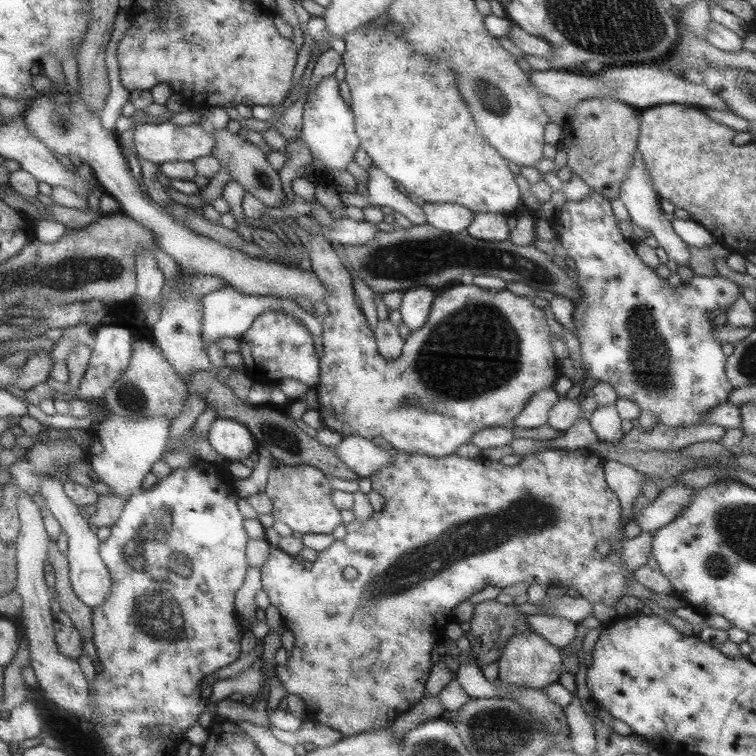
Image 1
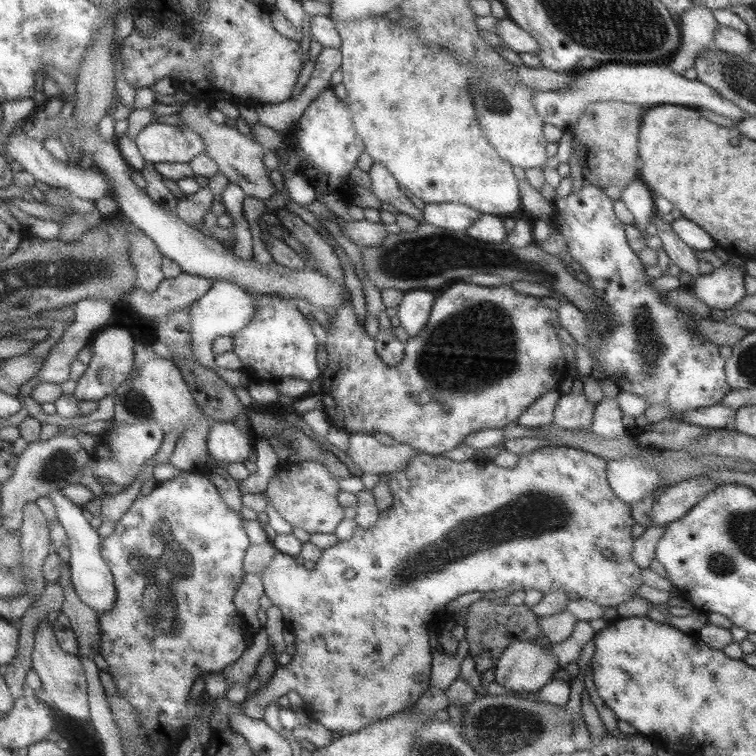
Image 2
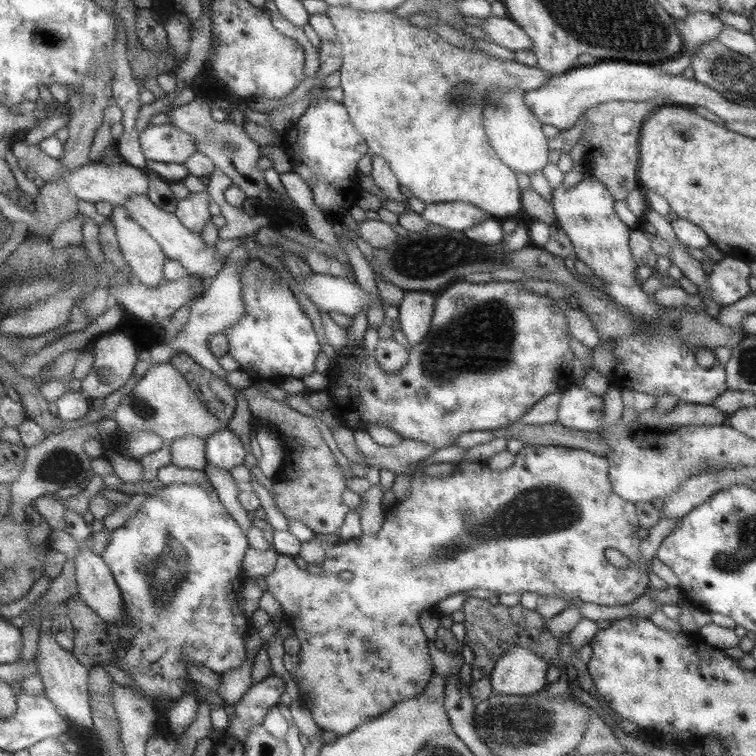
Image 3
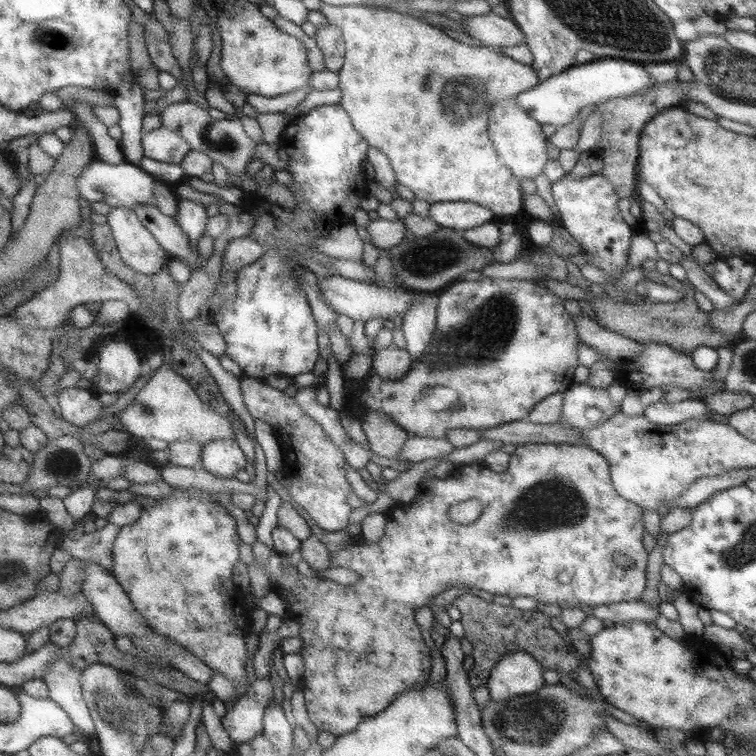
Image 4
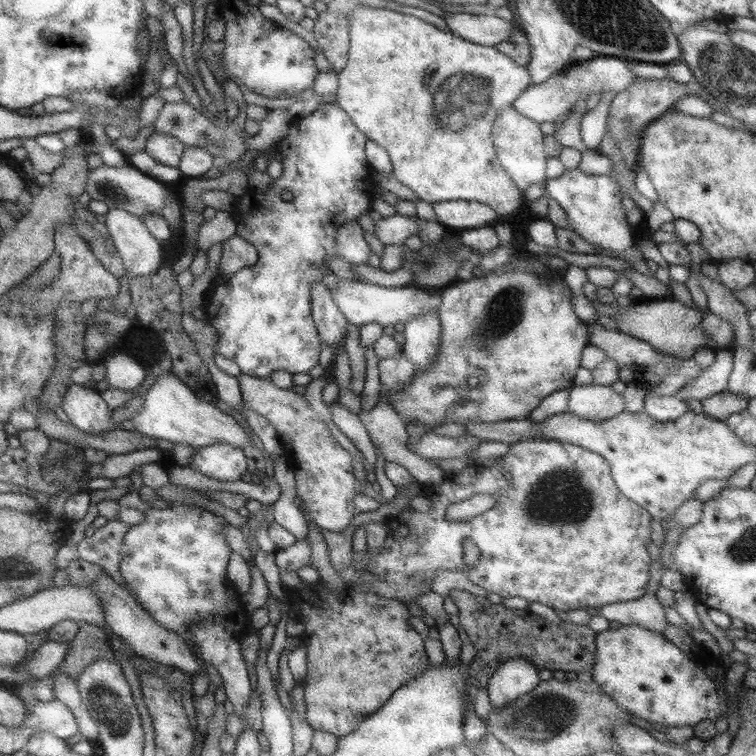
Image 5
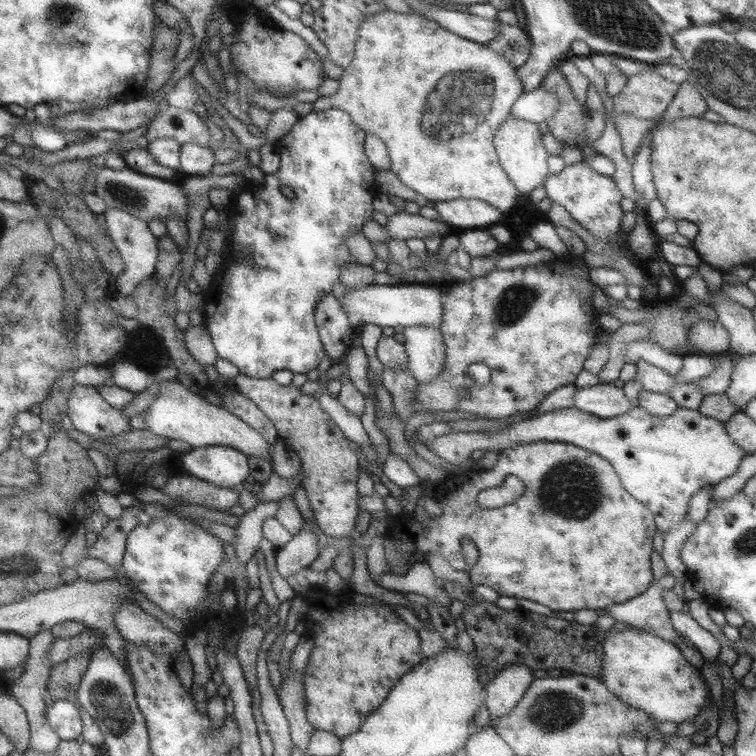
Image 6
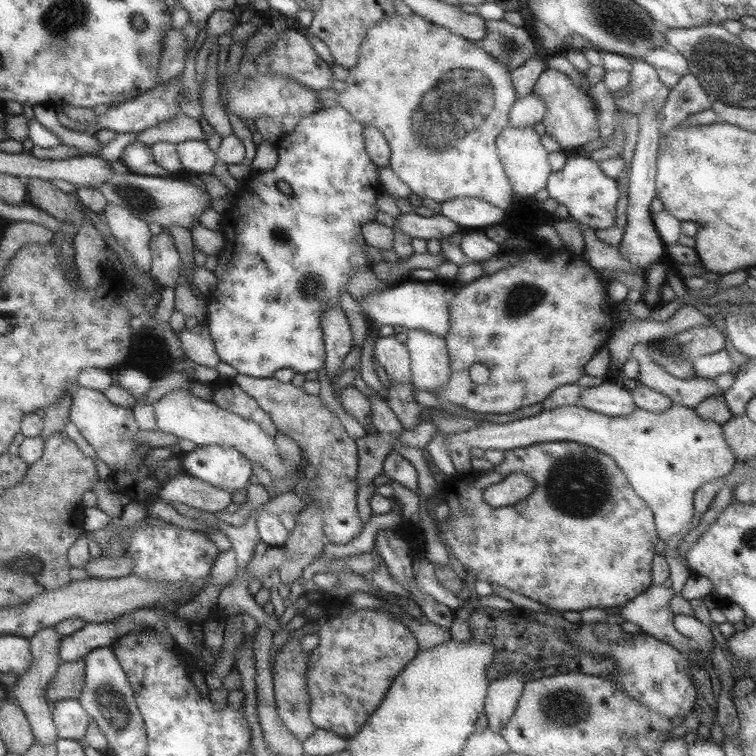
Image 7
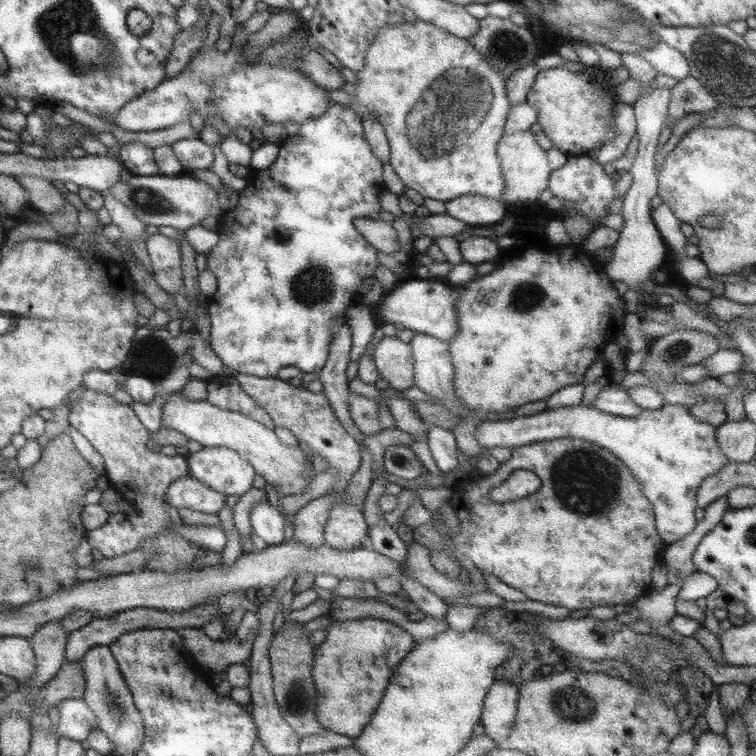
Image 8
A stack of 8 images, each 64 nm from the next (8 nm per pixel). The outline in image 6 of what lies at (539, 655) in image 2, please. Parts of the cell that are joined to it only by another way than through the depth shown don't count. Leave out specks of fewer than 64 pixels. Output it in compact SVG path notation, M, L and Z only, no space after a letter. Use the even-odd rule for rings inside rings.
M512 664L502 669L492 681L487 682L485 705L492 725L518 704L534 680L534 671L530 667Z

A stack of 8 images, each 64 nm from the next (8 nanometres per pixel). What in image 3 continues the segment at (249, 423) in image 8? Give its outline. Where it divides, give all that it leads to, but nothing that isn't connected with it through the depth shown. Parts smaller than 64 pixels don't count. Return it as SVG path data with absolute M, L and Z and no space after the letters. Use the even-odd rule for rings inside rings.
M169 362L153 364L132 392L118 404L114 414L118 430L123 432L151 430L163 441L170 443L189 435L207 439L211 434L225 428L227 423L213 415L208 407L198 400L194 391L182 373Z

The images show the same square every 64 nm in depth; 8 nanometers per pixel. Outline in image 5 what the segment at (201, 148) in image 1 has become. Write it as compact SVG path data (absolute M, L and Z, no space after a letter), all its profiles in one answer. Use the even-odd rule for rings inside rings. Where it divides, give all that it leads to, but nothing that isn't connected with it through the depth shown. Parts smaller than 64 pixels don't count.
M152 133L146 142L144 152L156 162L173 168L179 168L186 146L172 134Z

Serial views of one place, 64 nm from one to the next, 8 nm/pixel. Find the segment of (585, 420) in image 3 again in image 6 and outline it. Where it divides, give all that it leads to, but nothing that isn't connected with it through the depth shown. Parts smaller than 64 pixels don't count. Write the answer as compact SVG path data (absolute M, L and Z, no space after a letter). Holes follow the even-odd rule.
M600 382L586 388L580 387L574 395L574 407L604 418L624 414L633 406L621 388L613 383Z

